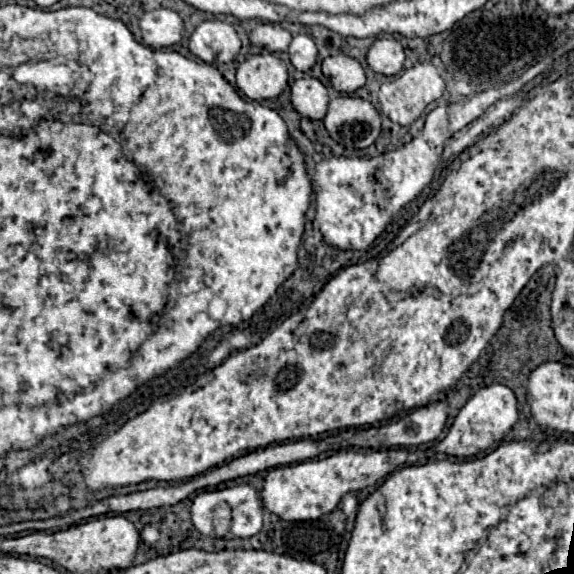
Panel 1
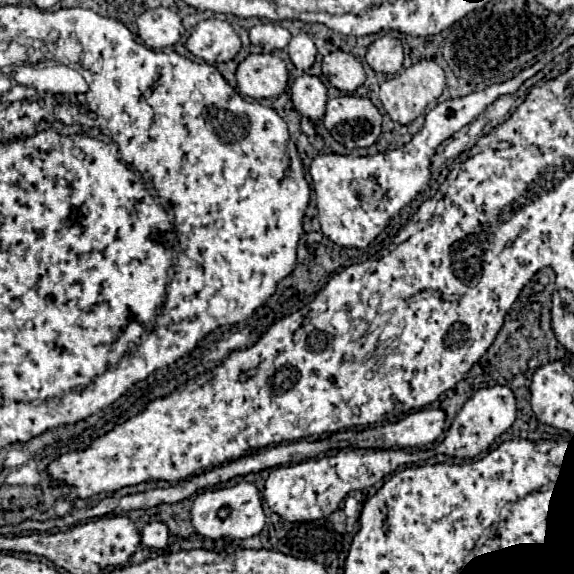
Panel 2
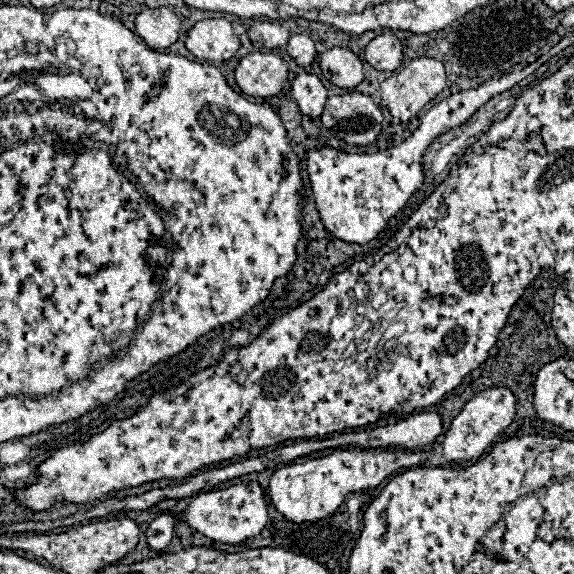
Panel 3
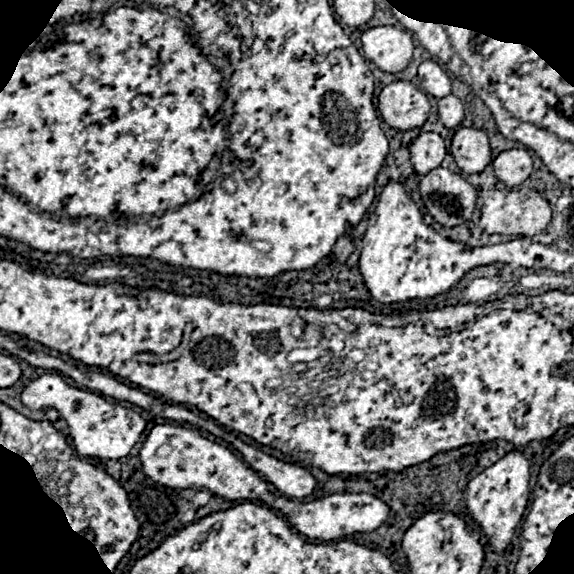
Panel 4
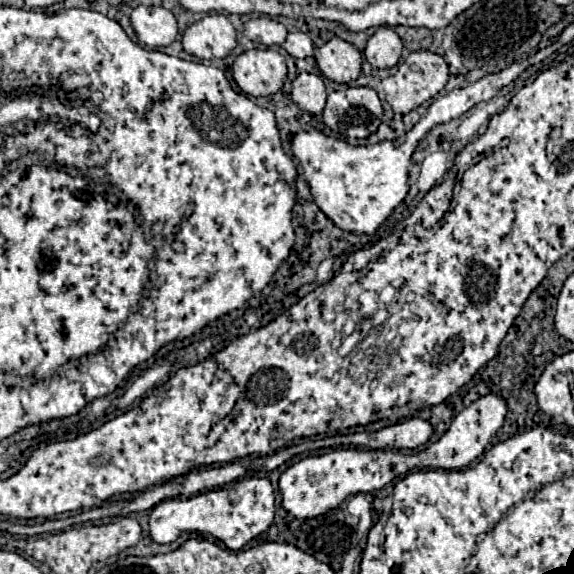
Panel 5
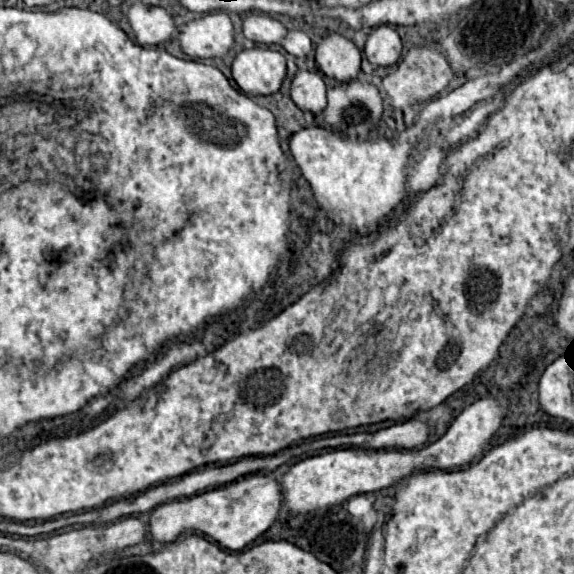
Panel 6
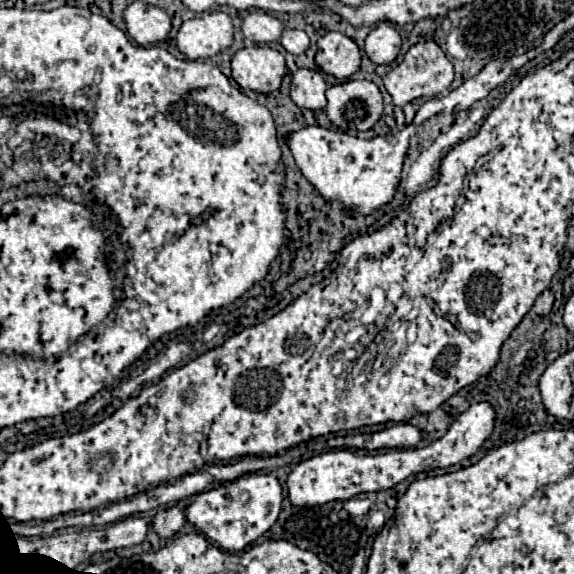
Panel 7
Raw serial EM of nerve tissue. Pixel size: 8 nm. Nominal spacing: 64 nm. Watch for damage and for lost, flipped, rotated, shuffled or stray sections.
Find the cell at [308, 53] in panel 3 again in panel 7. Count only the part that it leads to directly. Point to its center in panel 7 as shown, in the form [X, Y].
[297, 43]

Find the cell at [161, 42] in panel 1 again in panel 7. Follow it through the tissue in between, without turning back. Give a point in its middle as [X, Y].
[147, 25]

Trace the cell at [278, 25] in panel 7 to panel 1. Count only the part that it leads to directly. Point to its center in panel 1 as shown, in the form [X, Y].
[270, 37]

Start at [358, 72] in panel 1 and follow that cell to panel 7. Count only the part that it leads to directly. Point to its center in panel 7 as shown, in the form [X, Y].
[336, 55]

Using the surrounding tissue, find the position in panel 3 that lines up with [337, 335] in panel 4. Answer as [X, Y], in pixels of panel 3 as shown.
[356, 292]

